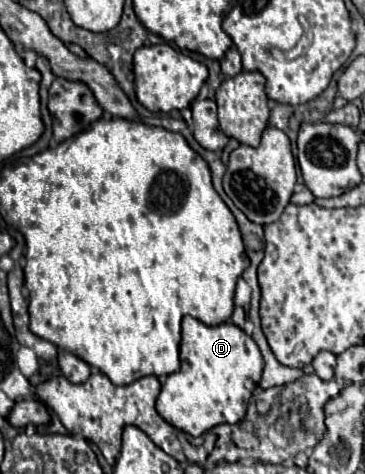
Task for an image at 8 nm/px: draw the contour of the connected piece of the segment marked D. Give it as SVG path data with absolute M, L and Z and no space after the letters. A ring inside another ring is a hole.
M186 315L182 319L180 363L180 371L168 375L156 399L158 413L170 425L198 437L220 423L238 423L246 415L252 385L256 387L260 381L264 363L258 345L240 327L234 323L210 327ZM252 379L254 383L250 385Z

